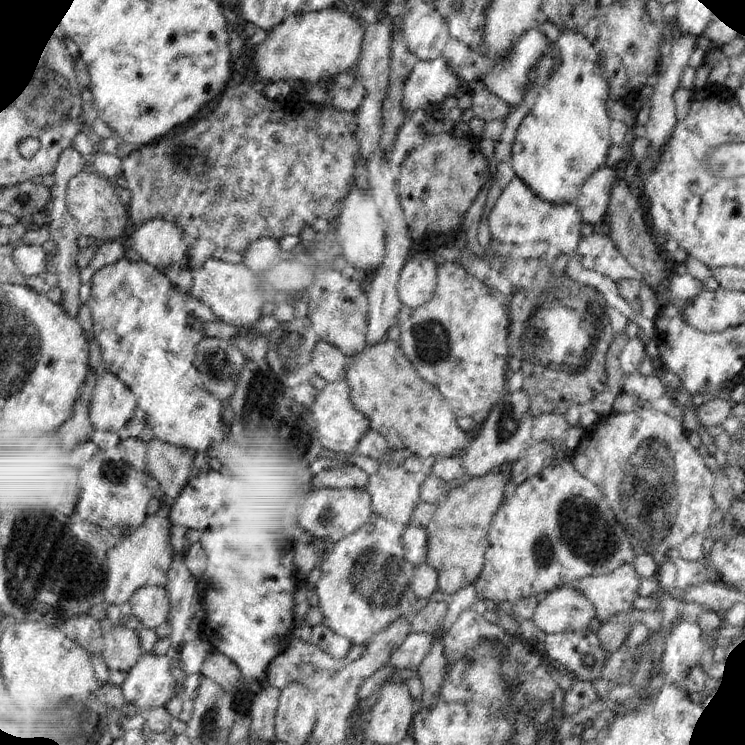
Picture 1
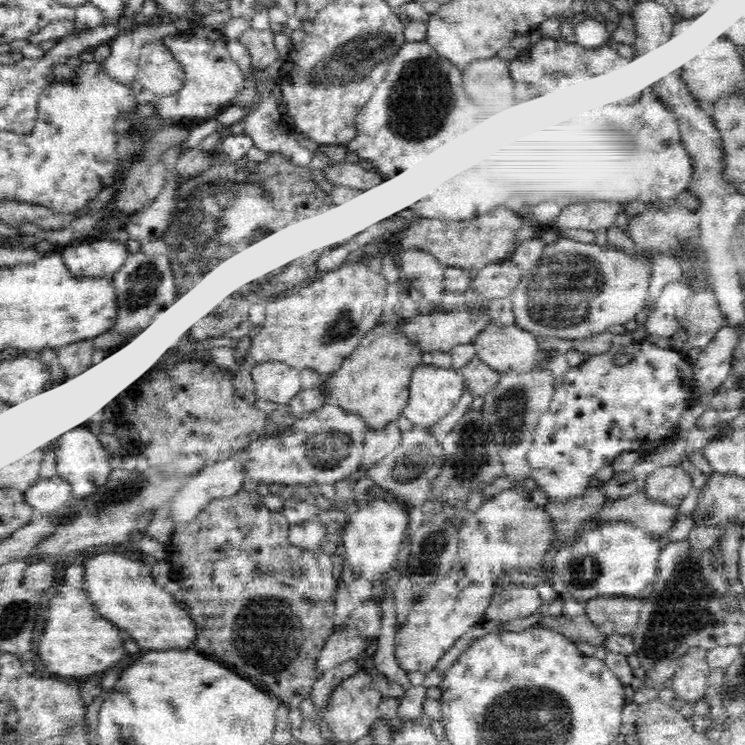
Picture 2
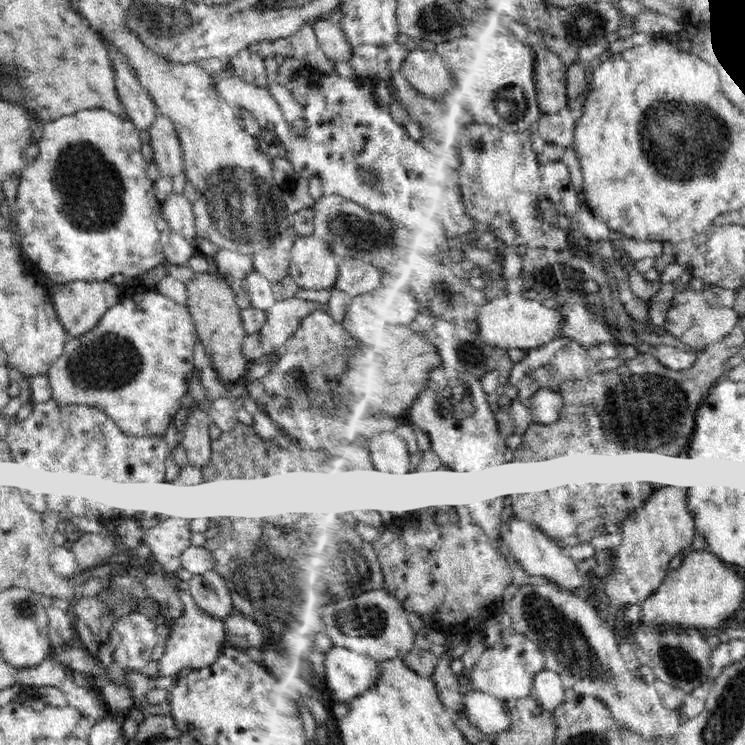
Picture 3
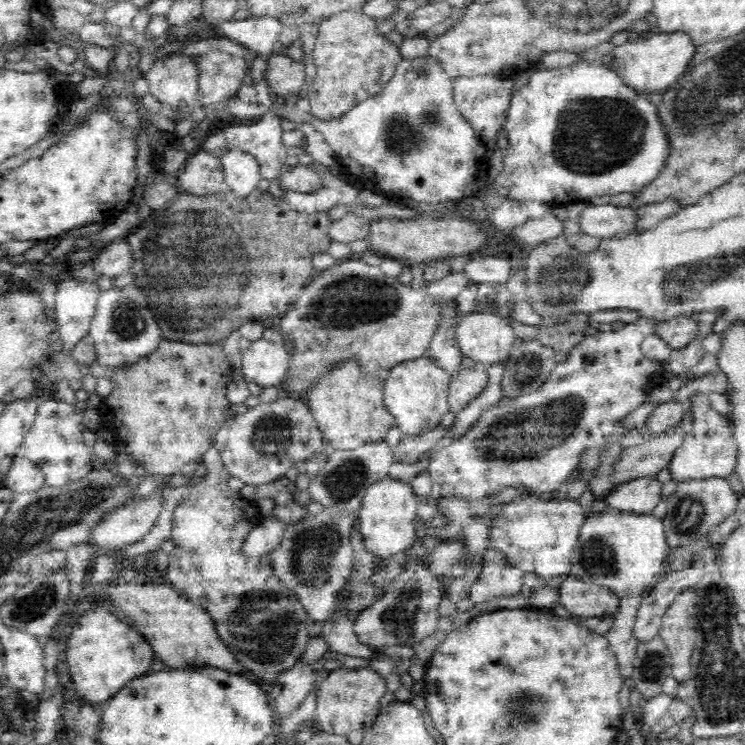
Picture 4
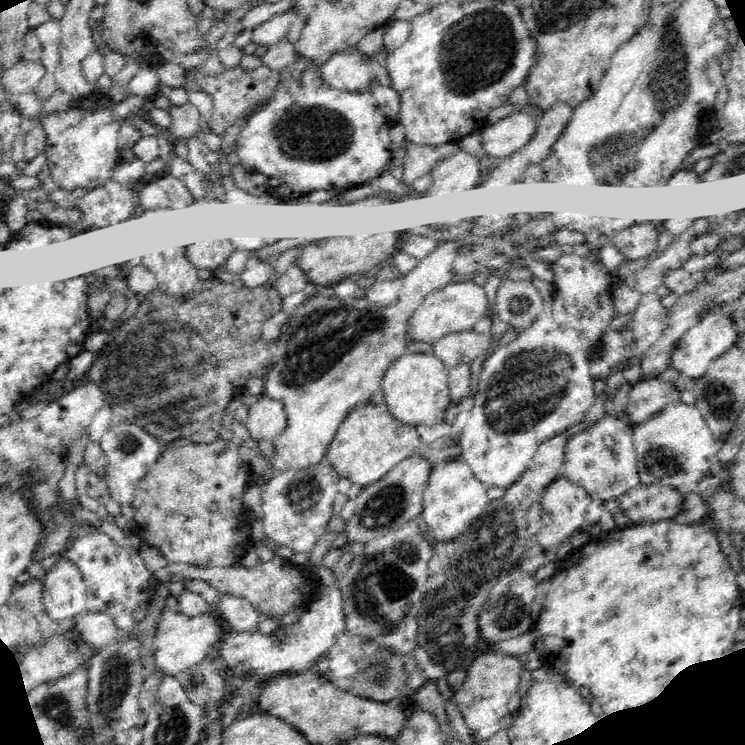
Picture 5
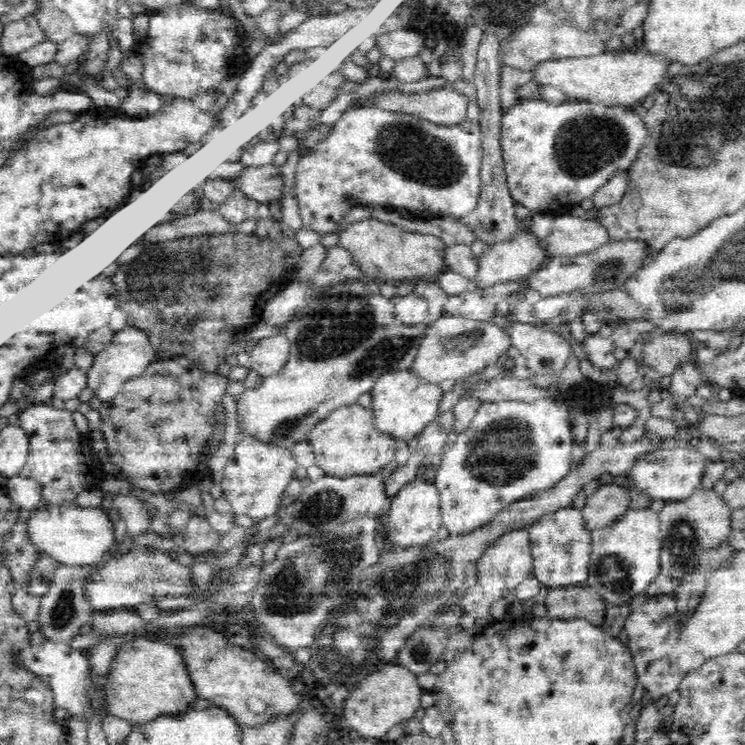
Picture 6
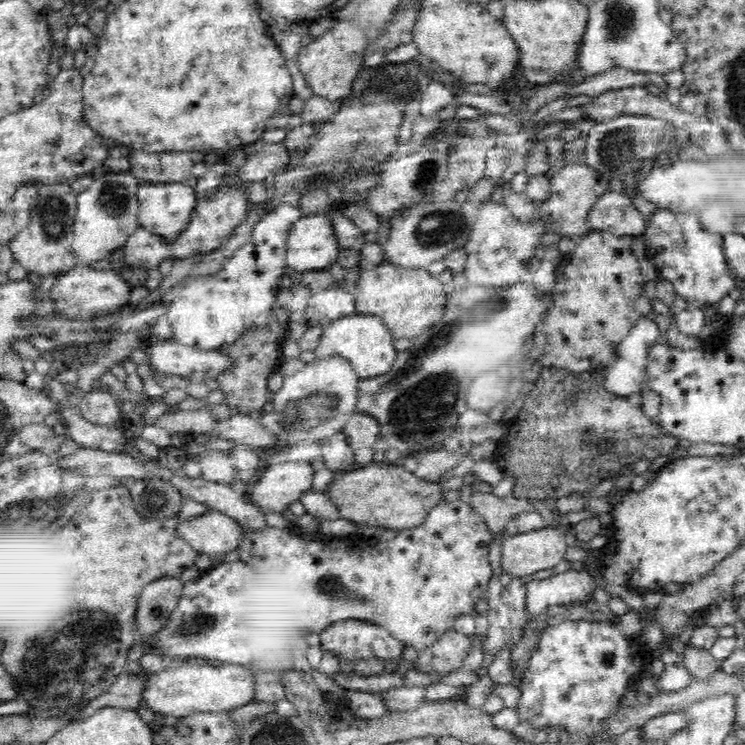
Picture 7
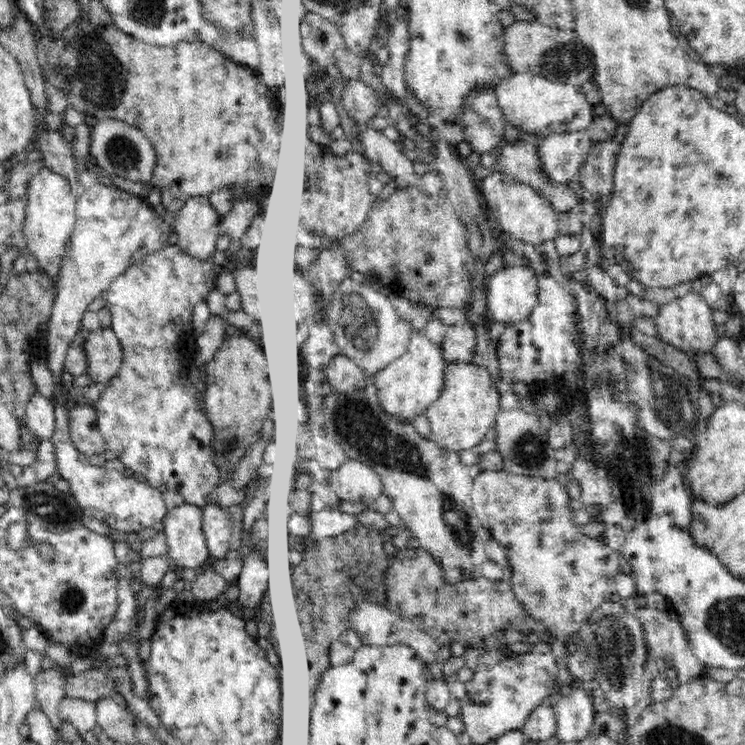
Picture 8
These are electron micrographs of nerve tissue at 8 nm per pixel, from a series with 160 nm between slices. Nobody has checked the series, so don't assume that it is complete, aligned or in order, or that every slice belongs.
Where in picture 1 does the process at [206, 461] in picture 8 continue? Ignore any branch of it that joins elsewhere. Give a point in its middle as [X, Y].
[557, 526]

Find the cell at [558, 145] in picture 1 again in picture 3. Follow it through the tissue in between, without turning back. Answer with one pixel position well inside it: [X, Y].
[403, 738]

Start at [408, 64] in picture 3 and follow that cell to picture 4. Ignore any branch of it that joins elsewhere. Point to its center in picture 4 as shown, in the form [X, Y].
[642, 495]

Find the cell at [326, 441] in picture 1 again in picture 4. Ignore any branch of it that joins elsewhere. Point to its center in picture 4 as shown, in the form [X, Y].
[418, 393]

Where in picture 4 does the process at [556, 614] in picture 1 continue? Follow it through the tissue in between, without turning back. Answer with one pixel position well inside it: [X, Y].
[484, 101]

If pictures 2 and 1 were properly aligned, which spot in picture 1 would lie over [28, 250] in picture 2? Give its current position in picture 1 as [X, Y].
[625, 116]

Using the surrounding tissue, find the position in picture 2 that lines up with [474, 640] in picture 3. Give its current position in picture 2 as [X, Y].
[107, 434]

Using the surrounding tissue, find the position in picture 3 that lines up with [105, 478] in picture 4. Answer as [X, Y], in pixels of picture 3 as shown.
[534, 616]

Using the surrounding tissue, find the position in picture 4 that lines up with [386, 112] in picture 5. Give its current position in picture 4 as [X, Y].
[484, 153]

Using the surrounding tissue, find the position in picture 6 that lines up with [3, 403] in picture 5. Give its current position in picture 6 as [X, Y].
[11, 233]

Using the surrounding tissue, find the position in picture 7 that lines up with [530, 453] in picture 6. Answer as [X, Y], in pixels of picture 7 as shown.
[209, 308]

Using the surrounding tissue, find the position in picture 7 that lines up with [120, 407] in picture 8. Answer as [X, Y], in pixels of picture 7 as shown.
[411, 613]

